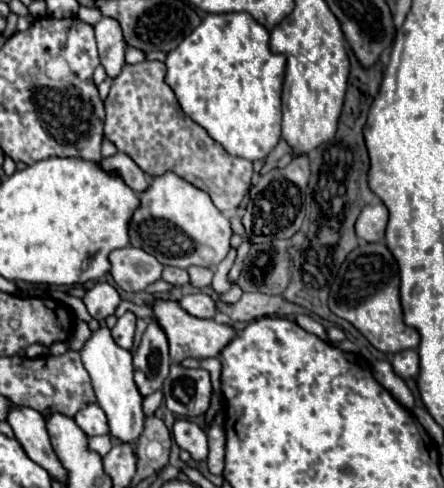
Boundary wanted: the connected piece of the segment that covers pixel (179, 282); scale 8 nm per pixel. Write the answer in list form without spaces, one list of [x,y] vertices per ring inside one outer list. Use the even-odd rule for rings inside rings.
[[[164,267],[162,279],[168,281],[170,285],[174,285],[174,287],[184,287],[184,285],[190,283],[190,277],[188,277],[186,269],[180,269],[180,267]]]

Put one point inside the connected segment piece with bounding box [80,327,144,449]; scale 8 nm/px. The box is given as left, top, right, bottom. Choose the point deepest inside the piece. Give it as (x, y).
(110, 366)

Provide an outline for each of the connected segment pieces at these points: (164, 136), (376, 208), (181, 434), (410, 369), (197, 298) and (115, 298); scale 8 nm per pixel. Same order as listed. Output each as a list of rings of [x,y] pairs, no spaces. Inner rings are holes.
[[[160,61],[124,65],[104,101],[106,139],[112,141],[120,153],[126,153],[148,177],[174,171],[184,181],[206,191],[222,213],[236,211],[252,181],[252,161],[226,153],[198,123],[184,115],[164,75],[166,65]]]
[[[366,205],[356,221],[356,235],[368,243],[382,243],[388,223],[388,209],[384,205]]]
[[[184,417],[176,419],[172,435],[174,435],[174,441],[192,455],[192,459],[202,461],[208,457],[206,431],[198,427],[192,419],[184,419]]]
[[[406,349],[406,351],[396,353],[390,363],[392,363],[394,373],[402,379],[418,375],[418,353],[414,349]]]
[[[196,293],[196,295],[186,295],[180,299],[180,307],[184,311],[188,311],[194,317],[202,317],[202,319],[210,319],[216,313],[216,303],[204,295],[204,293]]]
[[[96,283],[94,287],[90,287],[86,291],[82,301],[84,301],[88,313],[98,323],[104,323],[104,319],[108,315],[114,315],[116,307],[120,303],[120,295],[118,295],[118,291],[110,283]]]

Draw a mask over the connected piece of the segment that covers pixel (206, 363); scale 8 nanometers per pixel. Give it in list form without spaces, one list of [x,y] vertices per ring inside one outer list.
[[[206,357],[206,359],[200,361],[200,365],[210,373],[214,391],[220,393],[220,359],[218,357]]]

